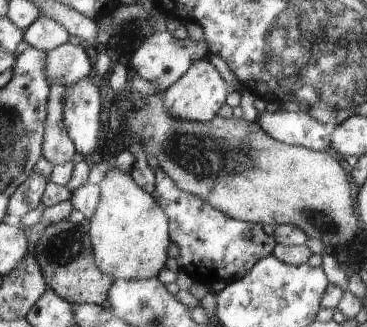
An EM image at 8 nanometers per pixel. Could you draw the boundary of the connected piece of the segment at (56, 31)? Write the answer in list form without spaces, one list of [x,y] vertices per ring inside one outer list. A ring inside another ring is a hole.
[[[41,16],[24,30],[24,41],[33,48],[52,51],[69,42],[70,32],[58,21]]]

